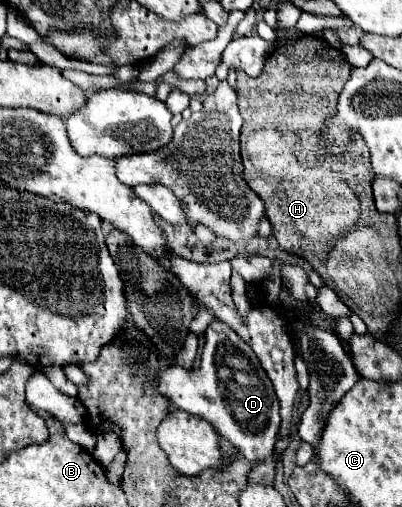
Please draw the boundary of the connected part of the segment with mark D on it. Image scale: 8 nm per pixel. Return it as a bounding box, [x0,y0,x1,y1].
[159,320,281,486]

